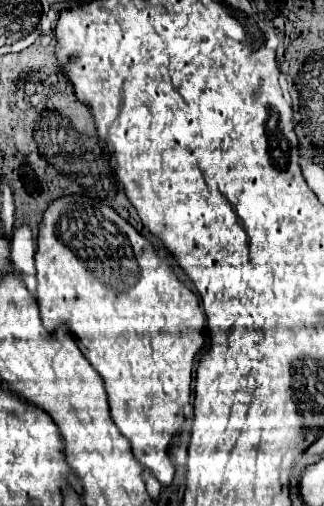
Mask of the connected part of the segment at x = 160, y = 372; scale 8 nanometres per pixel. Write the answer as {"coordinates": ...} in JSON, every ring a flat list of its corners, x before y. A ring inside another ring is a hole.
{"coordinates":[[83,195,49,201,39,223,35,269,37,305,43,327,47,331,65,327,77,339,79,351,103,379,111,419,121,435,129,439,135,459,149,467,163,485,169,485,175,467,167,451,175,433,183,427,183,411,191,399,193,359,203,347,203,333,207,327,197,293,179,279,163,257,159,257,153,243,111,205]]}

